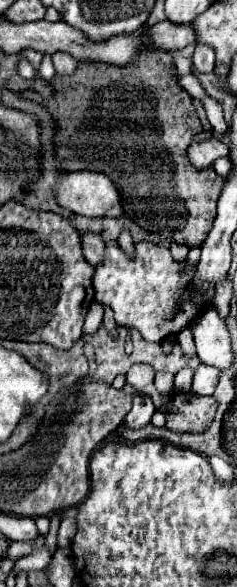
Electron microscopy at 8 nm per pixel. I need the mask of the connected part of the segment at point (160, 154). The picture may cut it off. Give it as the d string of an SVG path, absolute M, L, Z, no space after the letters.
M143 51L129 67L115 67L97 61L79 61L73 75L57 73L49 83L55 89L51 99L43 99L35 91L25 91L25 97L45 103L59 121L57 133L57 157L65 171L101 171L109 173L117 181L117 189L123 193L123 205L127 217L145 229L149 235L157 235L169 241L185 243L188 248L201 247L209 229L213 227L217 199L221 195L219 175L213 169L195 171L189 167L185 149L195 135L203 131L195 113L189 93L179 87L177 71L171 71L173 57L163 51Z

